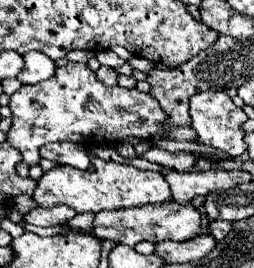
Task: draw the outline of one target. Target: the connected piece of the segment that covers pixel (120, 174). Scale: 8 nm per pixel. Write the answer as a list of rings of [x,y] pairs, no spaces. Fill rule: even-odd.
[[[86,148],[93,166],[93,171],[89,169],[75,169],[69,165],[59,165],[39,179],[39,185],[33,193],[33,199],[41,207],[55,207],[55,205],[69,205],[77,213],[99,213],[105,209],[125,209],[125,207],[141,207],[141,205],[157,205],[165,203],[171,199],[171,189],[169,183],[161,173],[155,171],[141,171],[133,165],[121,165],[121,163],[111,163],[103,161],[91,155]]]

